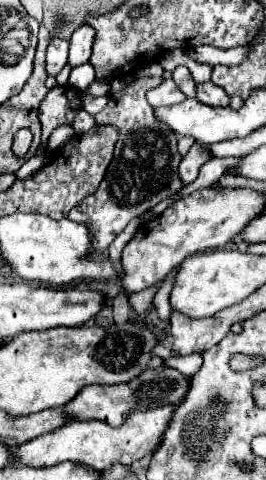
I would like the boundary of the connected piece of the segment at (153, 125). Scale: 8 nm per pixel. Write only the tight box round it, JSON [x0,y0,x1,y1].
[69,77,185,251]

